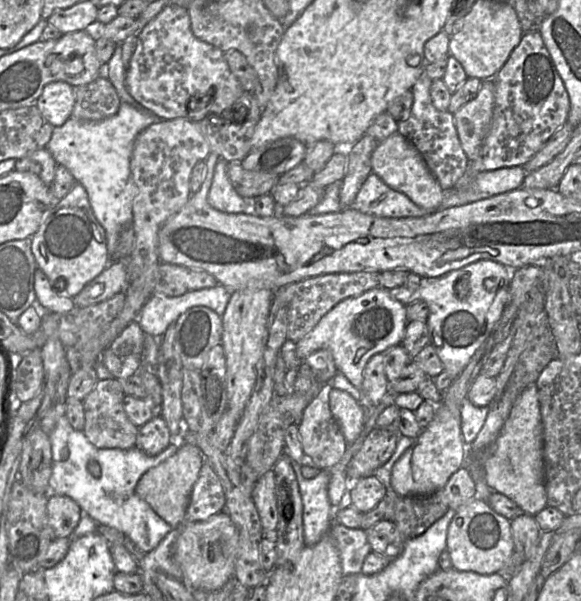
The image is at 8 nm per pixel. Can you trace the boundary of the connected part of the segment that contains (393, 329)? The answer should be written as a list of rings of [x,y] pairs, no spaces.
[[[376,287],[357,297],[344,299],[335,305],[307,335],[295,344],[296,355],[301,362],[304,362],[315,351],[329,350],[338,373],[343,374],[355,388],[361,391],[363,372],[367,362],[373,355],[383,353],[391,346],[400,345],[404,338],[407,322],[406,306],[394,299],[389,290]]]

